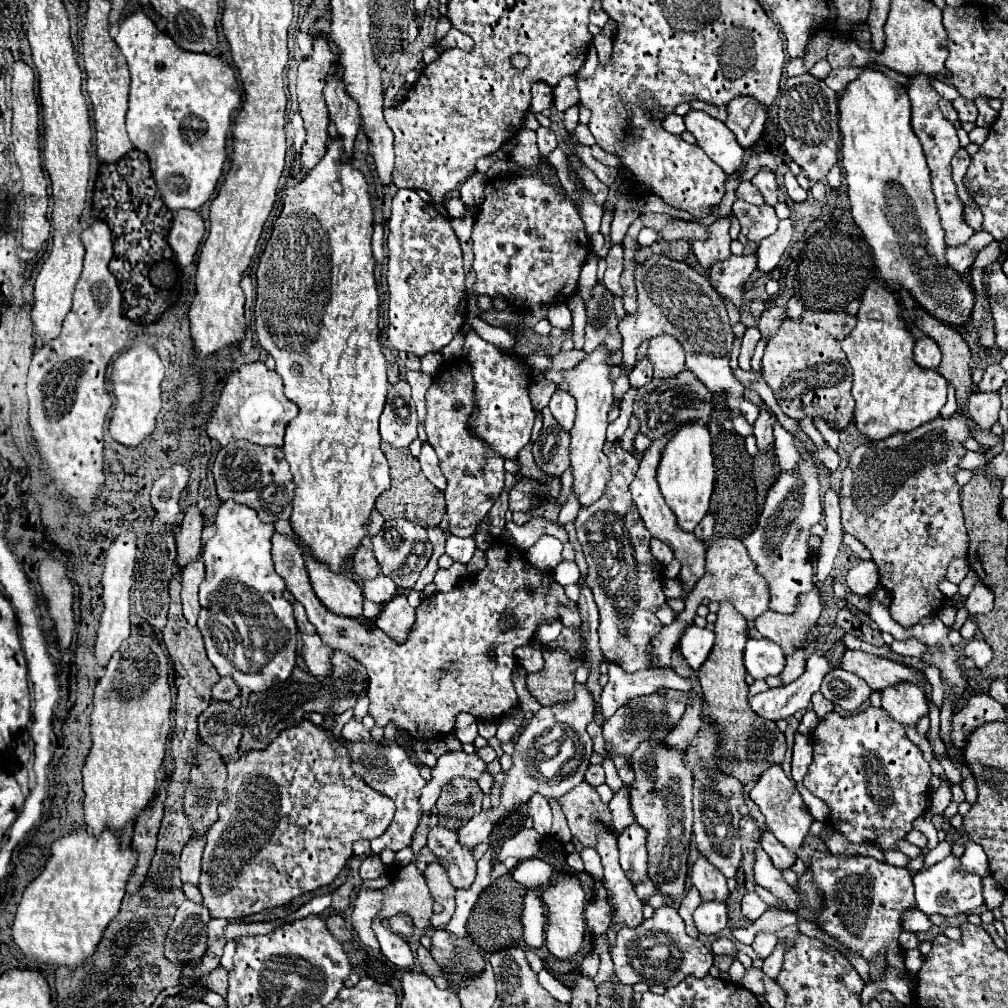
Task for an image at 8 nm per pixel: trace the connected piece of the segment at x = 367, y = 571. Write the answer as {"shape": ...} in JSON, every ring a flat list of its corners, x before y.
{"shape":[[360,546,356,556,354,556,354,572,362,578,362,580,372,580,380,574,380,566,376,564,376,558,372,554,370,548]]}

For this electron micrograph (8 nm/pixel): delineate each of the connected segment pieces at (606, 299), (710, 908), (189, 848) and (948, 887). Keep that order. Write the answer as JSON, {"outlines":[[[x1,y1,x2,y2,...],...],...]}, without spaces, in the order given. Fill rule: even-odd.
{"outlines":[[[594,286,594,298,586,306,588,326,586,326,586,352,594,352,604,346,610,354,616,354,622,348,622,336,618,332,618,318,612,308,612,294,602,286]],[[702,902,694,912,694,924,700,934,712,936,728,926,728,912,724,902]],[[196,836,196,838,188,840,188,844,182,850,182,858,180,858,180,878,186,884,198,886,204,840,206,840,206,836]],[[946,856,944,860,940,860,938,864,934,864,928,870,920,870,914,876,914,892,916,892,916,908,924,914,942,914,942,916,956,916,956,914,968,914,974,912,976,908,980,908,984,904,984,896,982,896,982,878,976,876,974,872,968,872,962,864,960,858,956,856]]]}

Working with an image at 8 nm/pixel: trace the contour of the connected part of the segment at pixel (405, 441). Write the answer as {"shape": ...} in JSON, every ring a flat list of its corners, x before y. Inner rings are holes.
{"shape":[[406,380,388,386,388,398,380,416,380,436,394,448,408,448,418,438,416,406]]}

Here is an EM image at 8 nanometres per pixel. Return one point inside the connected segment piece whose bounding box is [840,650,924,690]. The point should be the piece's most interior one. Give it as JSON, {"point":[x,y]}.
{"point":[879,672]}

